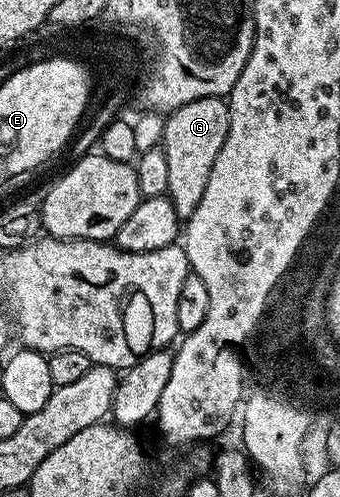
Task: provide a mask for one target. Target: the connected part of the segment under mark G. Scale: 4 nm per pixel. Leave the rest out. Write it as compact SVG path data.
M200 98L191 104L183 104L166 117L160 147L165 151L167 160L167 197L173 203L178 219L188 220L191 212L203 198L203 188L207 188L207 176L211 176L211 164L215 164L215 156L219 156L219 148L223 148L223 140L227 140L229 127L229 104L225 98Z

